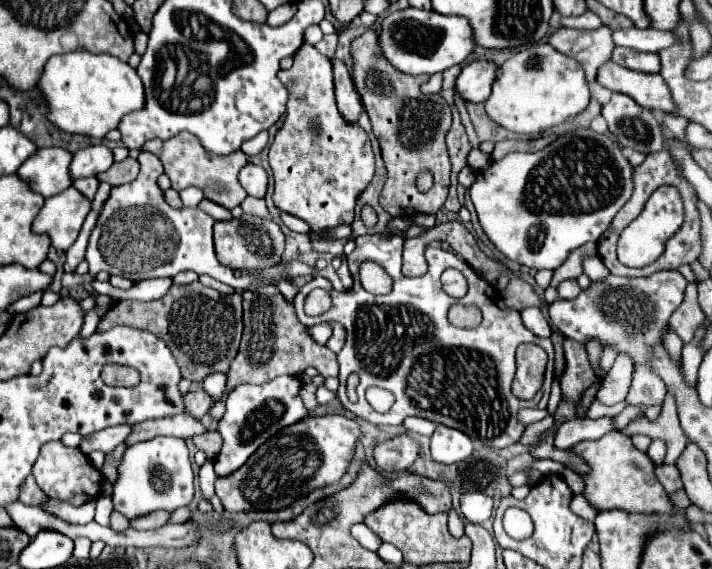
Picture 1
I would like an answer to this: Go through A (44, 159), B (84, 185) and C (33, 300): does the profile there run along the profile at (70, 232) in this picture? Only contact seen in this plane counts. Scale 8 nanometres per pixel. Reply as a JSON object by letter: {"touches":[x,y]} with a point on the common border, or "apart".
{"A":{"touches":[58,193]},"B":{"touches":[81,193]},"C":"apart"}

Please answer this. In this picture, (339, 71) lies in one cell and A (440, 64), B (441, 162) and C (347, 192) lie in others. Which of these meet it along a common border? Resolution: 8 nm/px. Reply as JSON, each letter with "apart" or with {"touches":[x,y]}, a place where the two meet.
{"A":"apart","B":{"touches":[357,91]},"C":{"touches":[335,98]}}

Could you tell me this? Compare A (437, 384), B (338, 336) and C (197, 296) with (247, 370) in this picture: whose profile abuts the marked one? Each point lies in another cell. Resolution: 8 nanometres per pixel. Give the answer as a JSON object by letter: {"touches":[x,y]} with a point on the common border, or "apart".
{"A":{"touches":[296,315]},"B":{"touches":[330,349]},"C":{"touches":[242,333]}}

